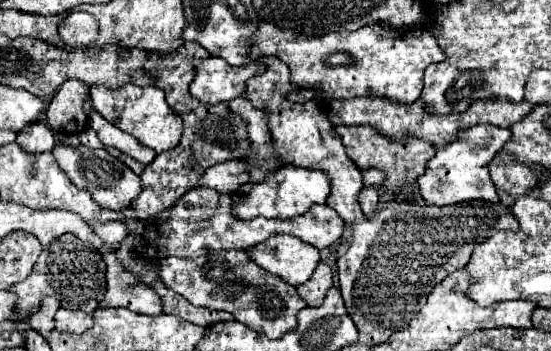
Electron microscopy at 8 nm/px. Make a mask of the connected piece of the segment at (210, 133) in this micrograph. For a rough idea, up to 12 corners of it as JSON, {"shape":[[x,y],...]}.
{"shape":[[190,60],[158,80],[182,118],[174,150],[140,174],[132,202],[156,216],[212,164],[252,154],[246,122],[228,104],[188,92]]}

